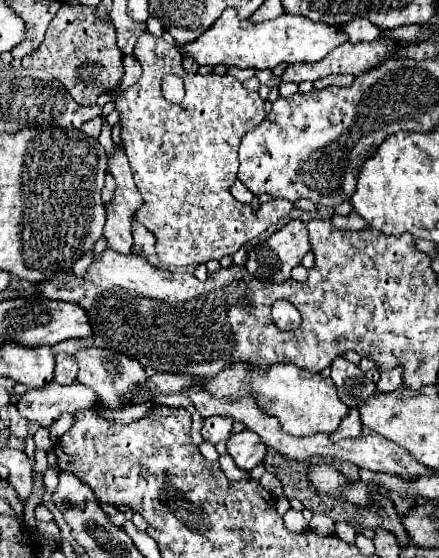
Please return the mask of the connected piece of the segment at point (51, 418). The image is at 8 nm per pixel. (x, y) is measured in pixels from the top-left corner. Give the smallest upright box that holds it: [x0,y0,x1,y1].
[17,382,105,426]

